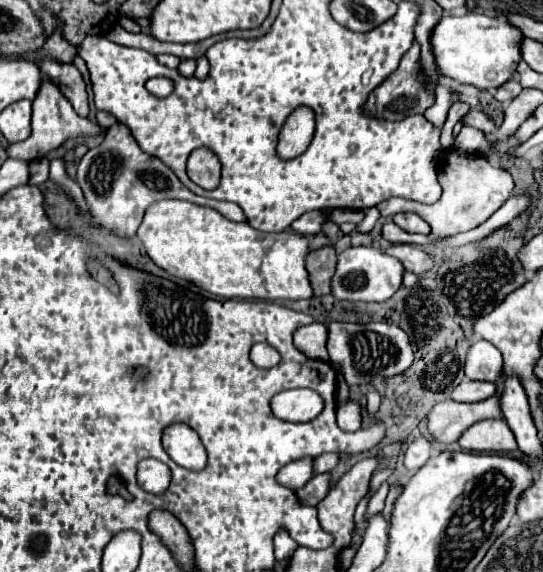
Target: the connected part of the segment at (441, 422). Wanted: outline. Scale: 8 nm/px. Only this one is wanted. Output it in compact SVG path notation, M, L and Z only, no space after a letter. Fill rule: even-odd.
M492 395L478 403L456 403L452 399L446 399L434 405L434 409L430 411L428 429L434 439L442 443L456 443L458 437L478 421L504 419L498 401L498 395Z

